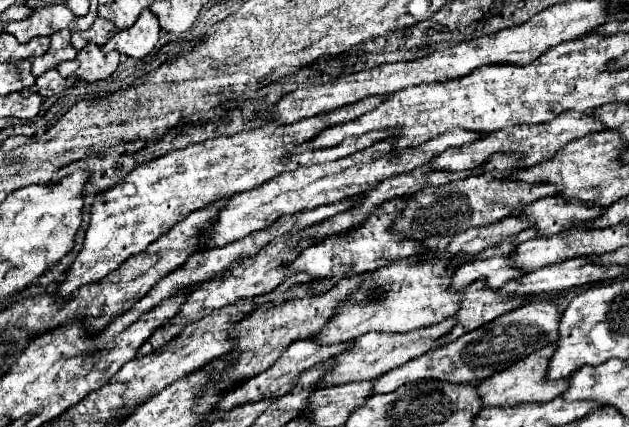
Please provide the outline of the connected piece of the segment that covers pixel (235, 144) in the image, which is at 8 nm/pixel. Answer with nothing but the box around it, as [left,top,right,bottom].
[58,97,396,297]

